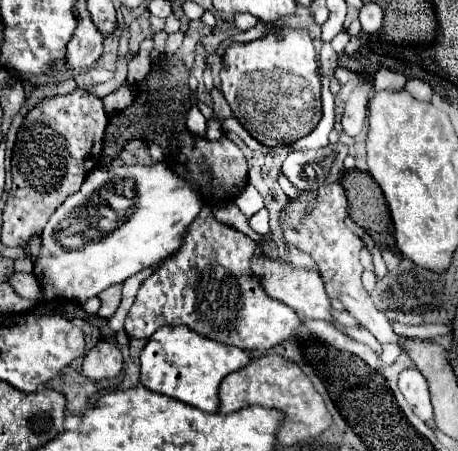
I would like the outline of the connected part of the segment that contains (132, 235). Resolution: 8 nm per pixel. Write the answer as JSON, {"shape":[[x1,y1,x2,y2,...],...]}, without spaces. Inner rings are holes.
{"shape":[[163,162,153,166,123,166,117,170,99,170,95,168,85,178,81,190,73,196,69,196,52,214,47,226,41,234,41,248,39,256,35,260,33,276,41,282,43,300,53,298,67,298,83,304,85,300,97,296,109,286,123,284,127,278,135,276,143,268,155,266,167,256,175,254,183,242,183,236,187,232,187,226,195,220,199,214,203,202,199,194,195,192,189,182,179,178,175,172,171,172],[121,180,135,180,135,206,133,212,125,218,125,222,113,230,109,236,87,242,77,250,67,250,57,240,57,228,62,220,69,214,73,214,79,204,83,204,87,198,91,198,95,192,99,192,101,186,109,182,121,182]]}

